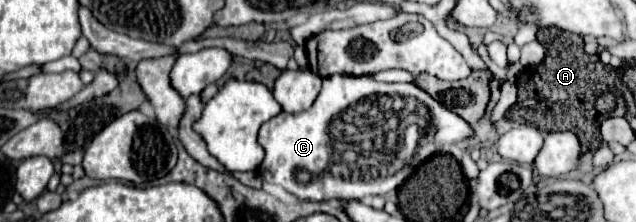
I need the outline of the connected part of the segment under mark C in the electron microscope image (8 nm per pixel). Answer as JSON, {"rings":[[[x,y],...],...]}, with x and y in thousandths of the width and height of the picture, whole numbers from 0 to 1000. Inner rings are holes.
{"rings":[[[530,333],[530,342],[508,351],[508,396],[486,495],[464,514],[464,523],[442,505],[410,568],[407,649],[417,676],[417,721],[407,748],[407,784],[417,820],[445,838],[451,865],[464,874],[470,901],[492,901],[492,910],[555,901],[555,892],[568,901],[580,874],[605,874],[605,865],[624,847],[634,820],[634,802],[643,793],[649,775],[649,757],[656,739],[662,739],[668,712],[675,712],[684,685],[693,685],[700,658],[706,658],[712,640],[731,631],[734,613],[741,613],[741,568],[731,541],[725,541],[719,514],[706,505],[700,477],[693,477],[687,450],[681,450],[671,414],[659,405],[649,378],[605,378],[605,369],[590,369],[577,342]],[[618,432],[649,432],[659,459],[665,459],[675,495],[675,559],[668,577],[665,622],[659,631],[656,685],[631,766],[615,757],[615,712],[602,676],[586,658],[586,514],[596,514],[599,459],[605,441],[618,441]]]}

